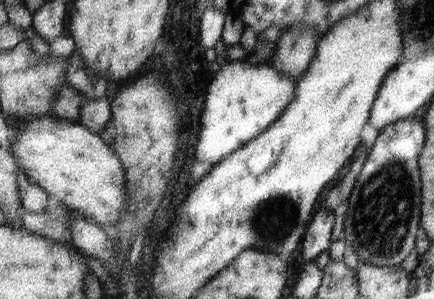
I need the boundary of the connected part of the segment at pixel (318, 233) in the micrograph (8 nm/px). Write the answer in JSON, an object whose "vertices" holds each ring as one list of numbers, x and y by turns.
{"vertices":[[327,209,314,215,302,241,302,253,306,263,315,262,319,255,333,245,335,220,335,212]]}

